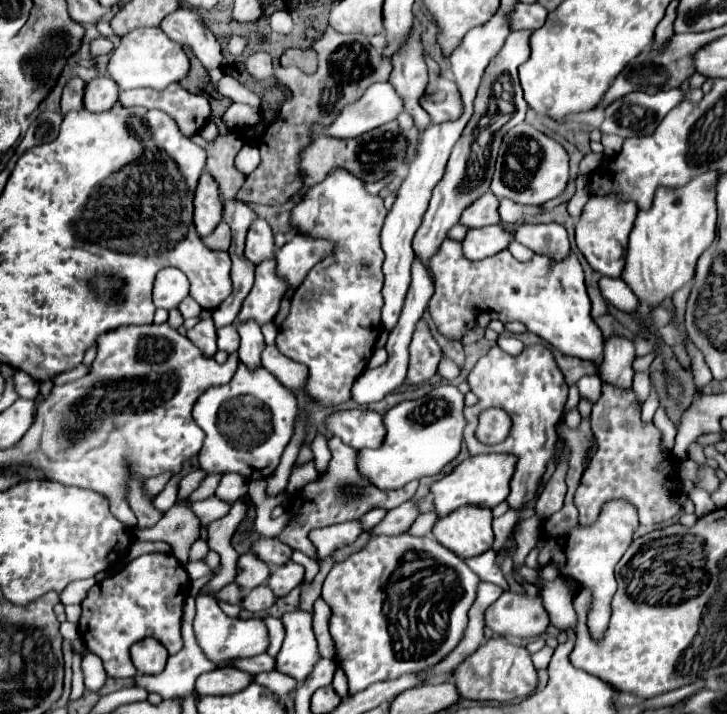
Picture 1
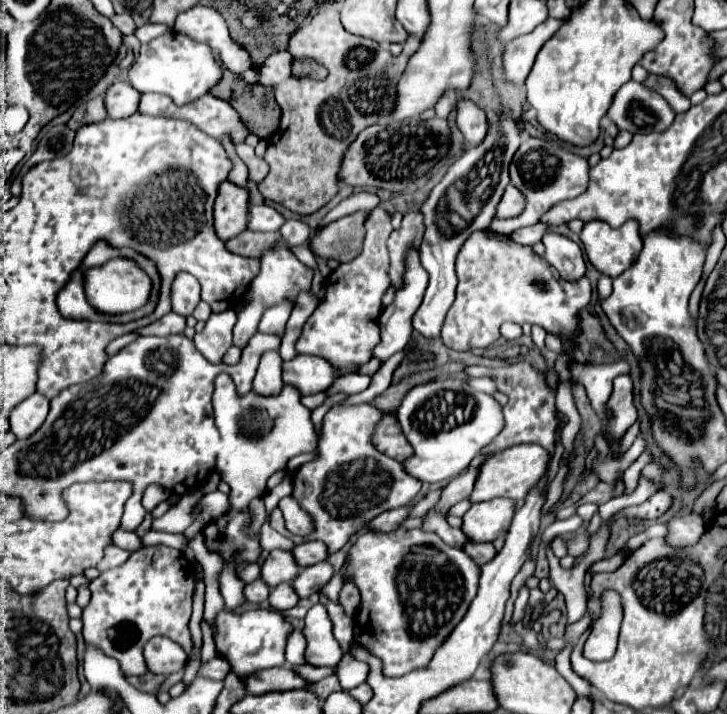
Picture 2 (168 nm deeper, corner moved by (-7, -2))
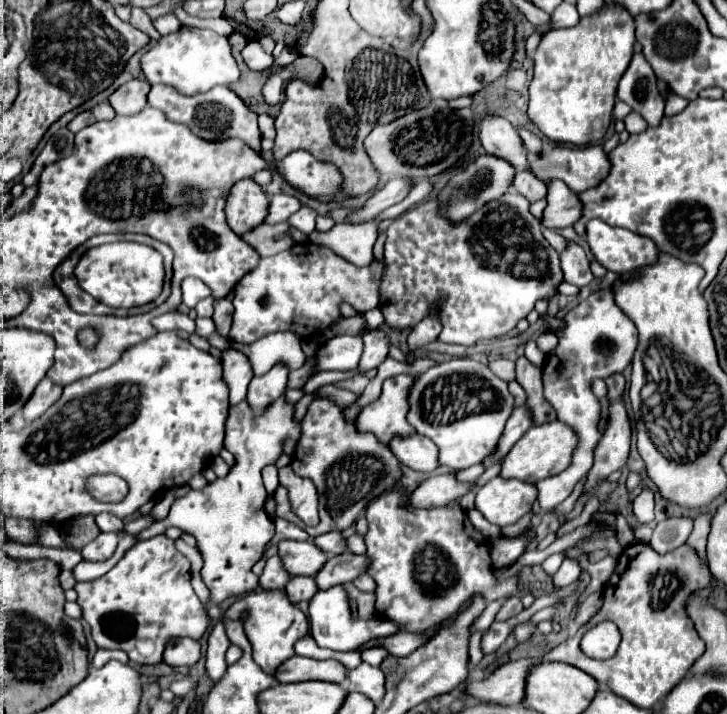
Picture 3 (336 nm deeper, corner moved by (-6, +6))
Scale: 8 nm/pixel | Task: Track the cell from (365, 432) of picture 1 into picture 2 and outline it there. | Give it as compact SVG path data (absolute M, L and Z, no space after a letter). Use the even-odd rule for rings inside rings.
M388 414L382 416L372 440L382 454L386 454L398 462L404 462L414 454L404 432L400 432L400 424L394 416L388 416Z

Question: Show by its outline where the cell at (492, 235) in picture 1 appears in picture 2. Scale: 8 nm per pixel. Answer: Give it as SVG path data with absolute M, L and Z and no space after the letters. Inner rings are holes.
M538 222L538 224L534 224L534 226L520 228L520 230L512 232L510 236L512 236L512 240L516 240L516 242L520 242L520 244L524 244L524 246L532 246L532 244L536 244L536 242L542 240L542 236L546 234L546 230L548 230L548 224Z

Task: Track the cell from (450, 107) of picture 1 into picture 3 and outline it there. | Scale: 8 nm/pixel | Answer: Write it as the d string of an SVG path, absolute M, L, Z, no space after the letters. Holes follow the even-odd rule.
M485 114L479 120L479 140L485 152L511 162L517 170L527 168L527 156L521 148L521 138L515 126L495 114Z

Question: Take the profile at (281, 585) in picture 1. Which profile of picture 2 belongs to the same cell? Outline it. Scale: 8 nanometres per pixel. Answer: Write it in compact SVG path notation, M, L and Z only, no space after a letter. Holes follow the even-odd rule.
M324 562L324 564L316 564L316 566L308 566L300 570L300 576L296 576L296 580L292 582L292 586L296 588L298 596L308 598L314 592L320 592L320 588L324 588L330 578L334 574L334 568Z

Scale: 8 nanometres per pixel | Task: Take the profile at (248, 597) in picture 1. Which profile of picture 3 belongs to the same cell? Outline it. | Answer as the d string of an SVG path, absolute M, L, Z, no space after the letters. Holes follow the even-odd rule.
M291 576L291 580L285 584L285 592L293 604L299 604L303 600L309 602L317 592L315 580L313 576Z

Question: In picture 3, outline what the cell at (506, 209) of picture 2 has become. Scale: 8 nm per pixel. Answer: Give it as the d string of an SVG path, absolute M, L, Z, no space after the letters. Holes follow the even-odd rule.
M519 172L513 180L513 190L529 202L537 202L547 196L547 186L541 180L537 180L531 172Z

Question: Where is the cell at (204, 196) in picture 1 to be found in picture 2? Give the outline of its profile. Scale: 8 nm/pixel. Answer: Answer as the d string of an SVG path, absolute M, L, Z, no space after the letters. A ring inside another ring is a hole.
M228 180L220 186L214 206L214 228L224 242L248 228L248 204L250 196L246 188Z

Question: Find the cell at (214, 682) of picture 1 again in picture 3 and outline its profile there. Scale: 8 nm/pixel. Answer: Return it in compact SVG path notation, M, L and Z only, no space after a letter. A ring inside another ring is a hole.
M291 656L275 670L277 682L305 682L305 680L323 680L323 682L343 682L345 668L335 660L313 660L303 656Z

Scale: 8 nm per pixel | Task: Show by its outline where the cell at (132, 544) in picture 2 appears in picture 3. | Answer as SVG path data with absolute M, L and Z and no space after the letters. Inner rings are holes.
M99 514L99 516L95 516L95 522L97 522L101 532L115 532L115 534L119 534L125 528L123 521L119 520L117 516L111 516L111 514Z

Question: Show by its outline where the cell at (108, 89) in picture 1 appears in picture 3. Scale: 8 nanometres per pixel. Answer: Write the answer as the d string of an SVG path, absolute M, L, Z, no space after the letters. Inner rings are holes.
M129 80L121 84L111 96L109 104L115 108L117 114L137 114L147 106L147 92L149 92L149 82L145 80Z

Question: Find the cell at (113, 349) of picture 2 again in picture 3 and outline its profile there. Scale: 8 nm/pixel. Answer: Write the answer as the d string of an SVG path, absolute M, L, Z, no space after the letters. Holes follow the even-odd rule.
M170 312L158 316L152 321L158 331L184 330L190 334L196 330L195 320L187 314Z

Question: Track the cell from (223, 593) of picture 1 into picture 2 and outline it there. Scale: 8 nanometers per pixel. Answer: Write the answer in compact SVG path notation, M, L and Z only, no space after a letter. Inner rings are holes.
M258 578L258 580L250 582L250 584L246 584L244 594L246 594L246 600L248 600L248 602L260 604L260 602L264 602L264 600L270 596L270 590L272 590L272 588L270 588L262 578Z

